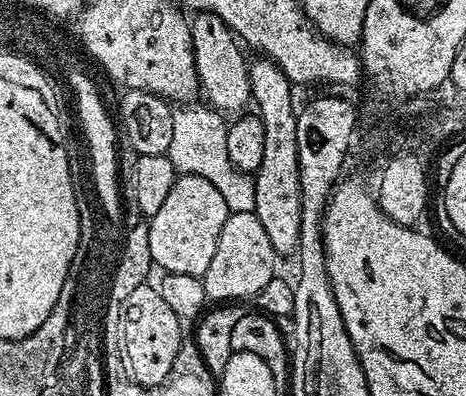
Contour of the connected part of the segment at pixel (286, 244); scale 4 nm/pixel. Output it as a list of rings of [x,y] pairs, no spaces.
[[[266,59],[252,60],[247,66],[251,83],[251,101],[256,105],[261,123],[265,123],[265,152],[261,167],[253,174],[255,207],[253,212],[261,219],[261,227],[269,234],[269,243],[277,255],[294,254],[301,235],[301,179],[297,155],[297,104],[291,98],[293,86],[290,79]]]

